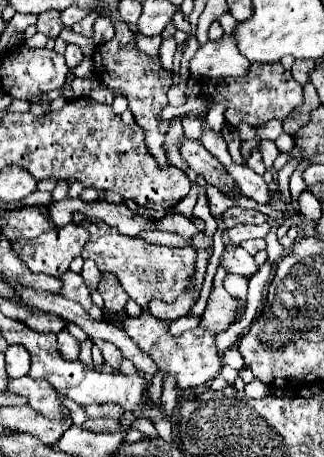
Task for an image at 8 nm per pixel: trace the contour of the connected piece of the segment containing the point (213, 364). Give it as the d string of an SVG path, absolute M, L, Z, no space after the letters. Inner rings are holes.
M148 309L140 317L122 319L122 327L128 333L128 337L154 359L154 363L158 365L158 369L162 373L176 375L180 389L202 387L202 385L206 385L206 381L214 379L222 369L222 359L214 345L214 333L210 333L210 331L194 329L194 331L186 331L178 337L172 337L168 333L168 321L160 321L160 319L152 317L148 313Z

